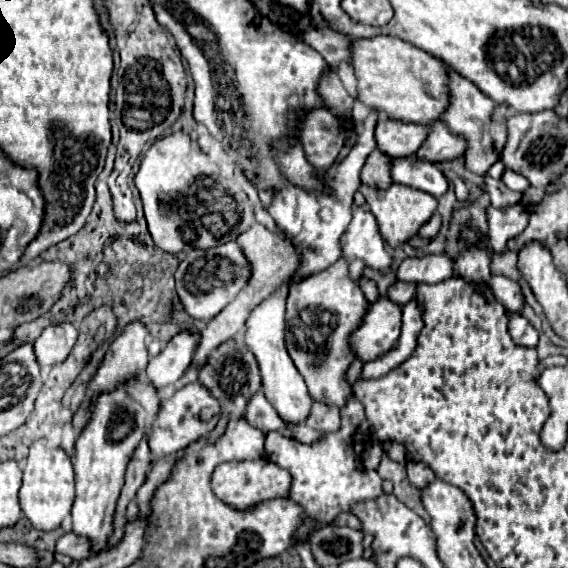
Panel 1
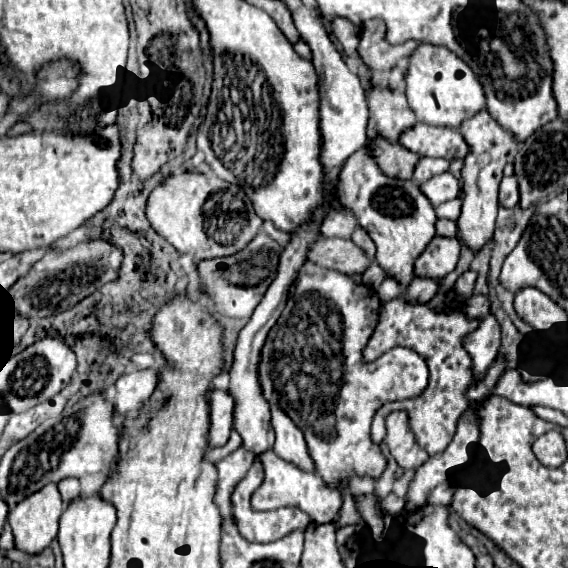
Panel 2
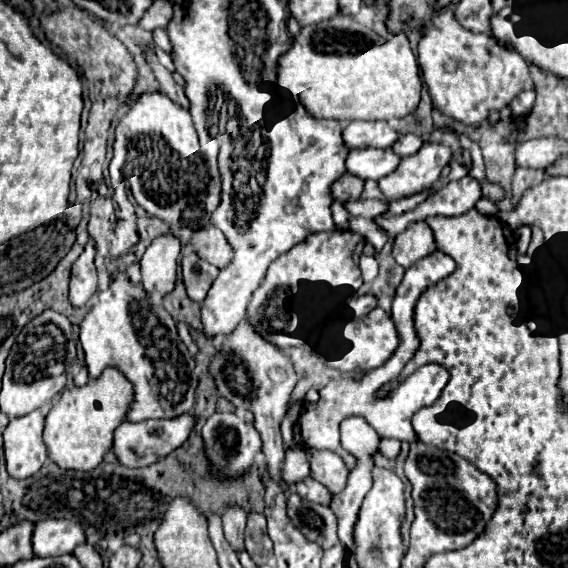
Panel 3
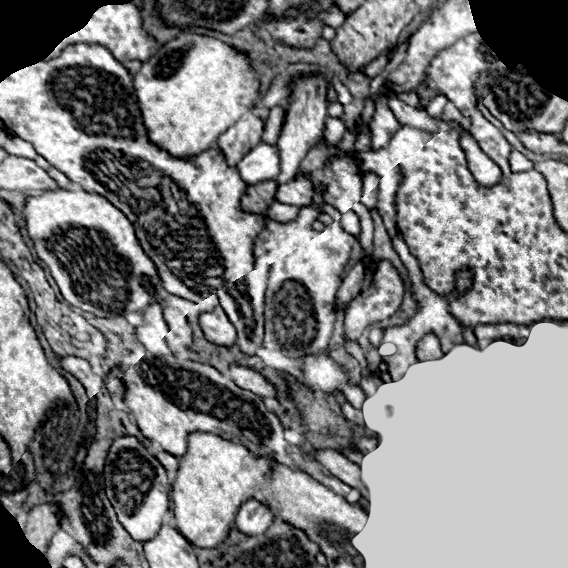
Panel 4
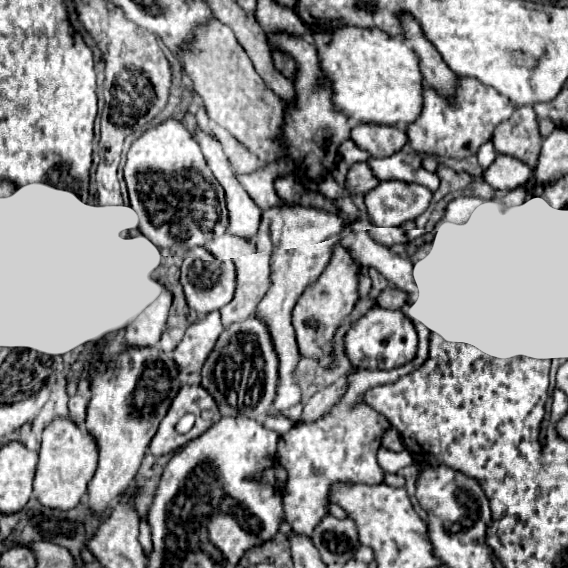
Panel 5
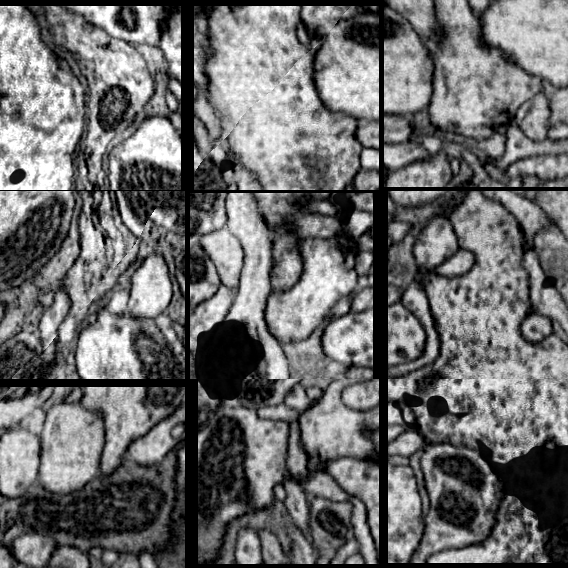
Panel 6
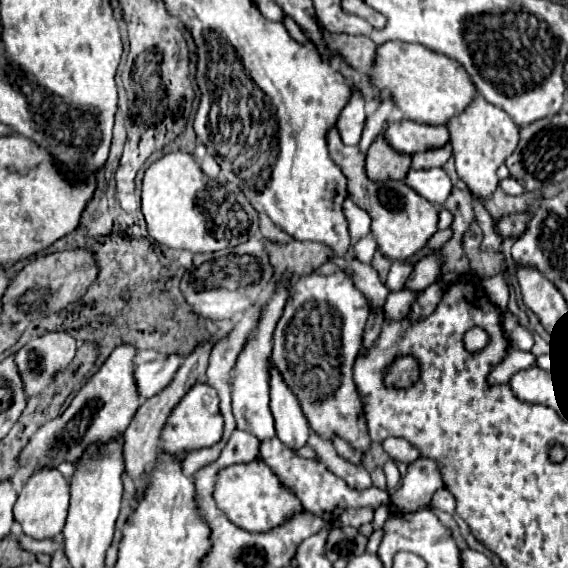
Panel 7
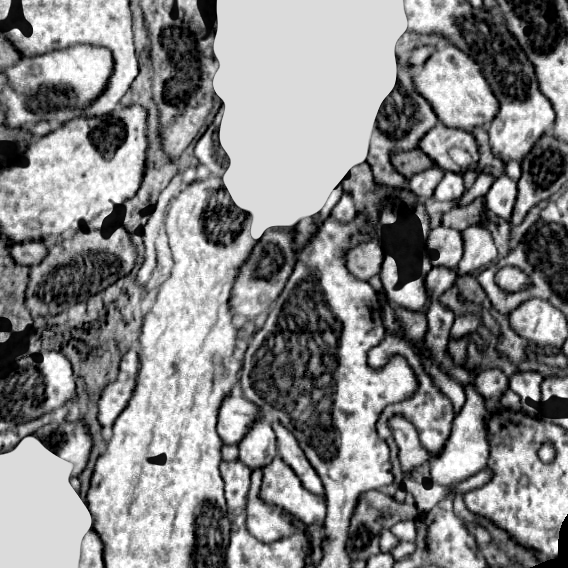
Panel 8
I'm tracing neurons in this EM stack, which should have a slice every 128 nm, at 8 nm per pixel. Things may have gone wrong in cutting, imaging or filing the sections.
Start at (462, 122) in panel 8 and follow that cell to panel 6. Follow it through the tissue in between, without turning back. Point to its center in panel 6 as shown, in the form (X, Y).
(371, 67)

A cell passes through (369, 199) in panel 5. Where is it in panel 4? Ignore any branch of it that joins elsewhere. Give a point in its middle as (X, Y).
(306, 118)

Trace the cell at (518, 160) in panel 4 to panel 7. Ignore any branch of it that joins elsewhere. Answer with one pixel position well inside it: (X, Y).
(519, 337)

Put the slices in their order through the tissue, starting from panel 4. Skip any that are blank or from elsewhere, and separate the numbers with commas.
4, 3, 6, 5, 1, 7, 2, 8

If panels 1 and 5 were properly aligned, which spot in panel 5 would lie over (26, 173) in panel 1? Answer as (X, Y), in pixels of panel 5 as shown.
(18, 174)

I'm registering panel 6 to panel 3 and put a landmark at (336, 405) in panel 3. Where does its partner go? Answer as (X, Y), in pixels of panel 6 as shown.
(344, 398)

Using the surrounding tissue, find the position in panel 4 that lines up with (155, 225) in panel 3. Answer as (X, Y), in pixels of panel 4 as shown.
(133, 328)

